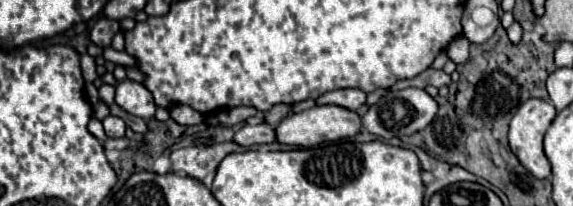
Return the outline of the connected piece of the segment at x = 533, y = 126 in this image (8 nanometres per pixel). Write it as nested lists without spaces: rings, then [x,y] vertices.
[[[529,99],[521,105],[509,125],[509,147],[523,167],[537,179],[551,175],[551,165],[543,153],[543,135],[555,119],[555,107],[541,99]]]

